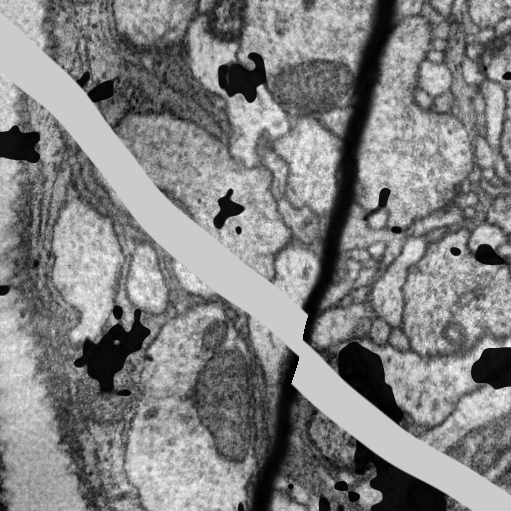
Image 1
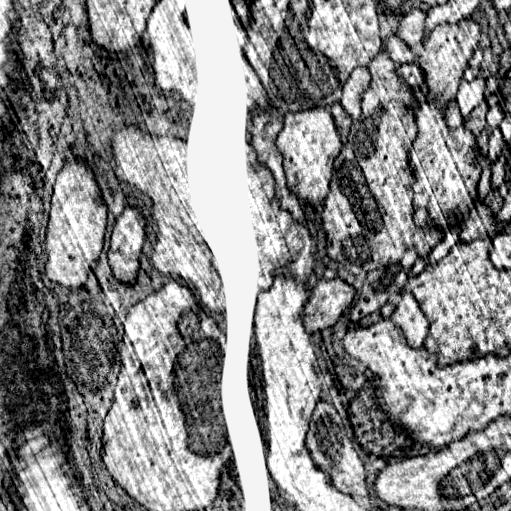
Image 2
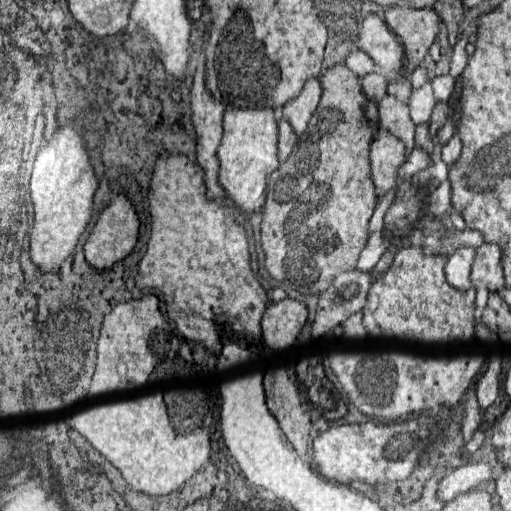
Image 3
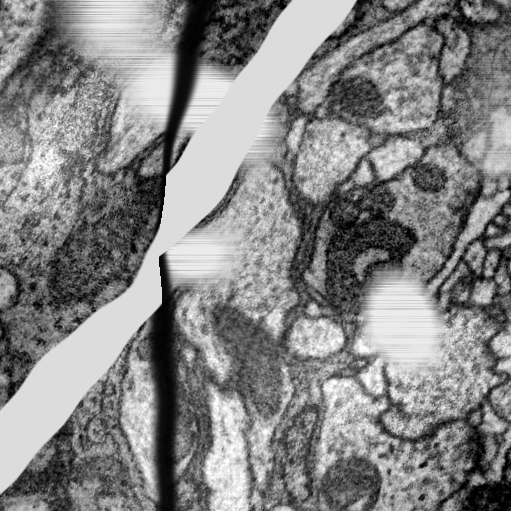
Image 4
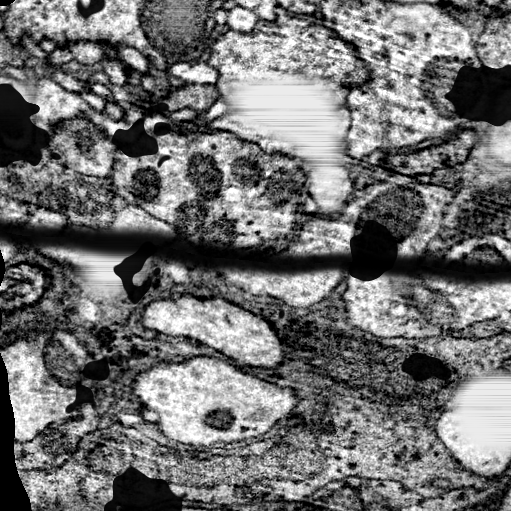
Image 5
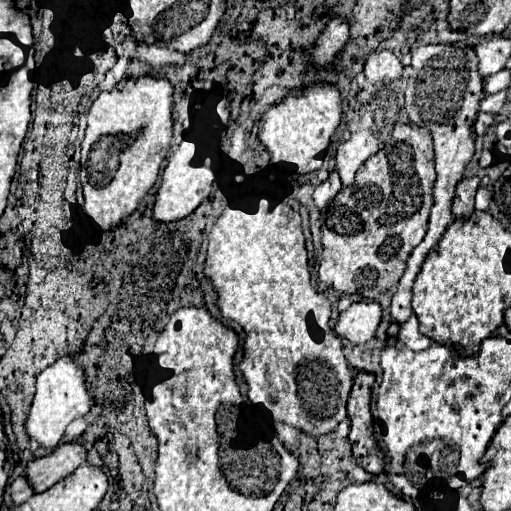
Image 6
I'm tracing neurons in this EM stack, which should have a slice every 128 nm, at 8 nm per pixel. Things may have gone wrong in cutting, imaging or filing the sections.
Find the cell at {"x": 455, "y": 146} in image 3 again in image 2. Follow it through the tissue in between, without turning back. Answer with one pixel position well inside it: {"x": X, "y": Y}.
{"x": 498, "y": 169}

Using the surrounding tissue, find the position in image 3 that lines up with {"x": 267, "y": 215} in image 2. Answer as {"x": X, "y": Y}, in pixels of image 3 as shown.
{"x": 200, "y": 235}

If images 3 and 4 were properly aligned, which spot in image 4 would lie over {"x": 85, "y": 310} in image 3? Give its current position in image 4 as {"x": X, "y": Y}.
{"x": 115, "y": 239}

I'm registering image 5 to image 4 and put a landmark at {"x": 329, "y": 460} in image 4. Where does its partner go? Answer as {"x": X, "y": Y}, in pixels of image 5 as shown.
{"x": 432, "y": 125}

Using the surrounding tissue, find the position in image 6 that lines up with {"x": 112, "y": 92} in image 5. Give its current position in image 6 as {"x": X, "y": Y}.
{"x": 475, "y": 127}

